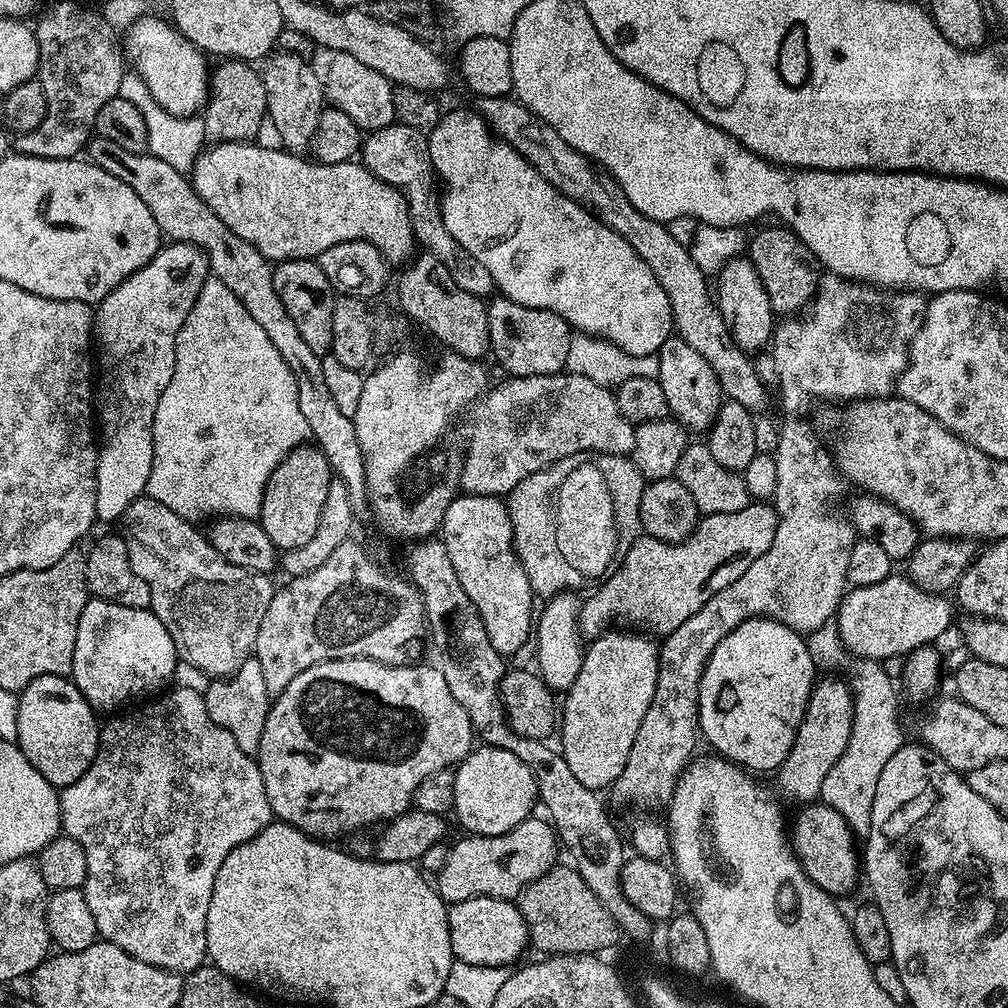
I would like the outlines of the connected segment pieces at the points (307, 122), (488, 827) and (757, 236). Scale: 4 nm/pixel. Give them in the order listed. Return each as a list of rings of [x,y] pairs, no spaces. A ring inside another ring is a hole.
[[[285,52],[273,53],[263,65],[262,75],[266,86],[267,119],[289,152],[304,154],[311,149],[314,130],[318,126],[321,108],[325,107],[324,84],[316,72],[304,60]]]
[[[487,746],[477,747],[461,764],[455,765],[452,781],[454,794],[451,811],[456,812],[457,822],[465,828],[463,831],[474,836],[506,834],[523,820],[529,819],[533,815],[532,807],[538,804],[535,776],[530,766],[510,750]]]
[[[775,227],[764,228],[753,234],[748,252],[746,251],[746,259],[754,266],[754,270],[758,270],[758,278],[762,278],[762,286],[766,286],[773,313],[787,318],[807,308],[812,297],[816,295],[822,272],[816,255],[793,234],[791,228]]]

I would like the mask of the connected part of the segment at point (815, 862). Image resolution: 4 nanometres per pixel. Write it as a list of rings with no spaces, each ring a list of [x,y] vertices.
[[[823,802],[805,803],[797,814],[796,821],[790,824],[790,847],[794,851],[796,859],[800,861],[800,867],[808,875],[808,879],[817,884],[822,891],[826,891],[833,898],[841,898],[856,884],[856,872],[858,876],[858,848],[854,833],[849,828],[842,814],[831,808],[829,804]]]

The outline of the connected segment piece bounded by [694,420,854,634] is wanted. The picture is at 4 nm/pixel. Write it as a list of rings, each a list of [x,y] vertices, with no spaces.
[[[788,420],[779,425],[780,437],[774,450],[778,466],[778,486],[774,497],[778,519],[774,542],[770,542],[770,550],[766,550],[766,554],[750,562],[750,568],[742,574],[742,578],[718,590],[718,594],[714,594],[704,603],[702,610],[694,614],[696,620],[708,620],[708,628],[716,628],[716,620],[720,620],[720,628],[724,628],[724,624],[735,624],[738,627],[744,620],[763,618],[778,622],[795,632],[809,634],[808,632],[818,631],[827,620],[829,623],[835,617],[846,591],[846,566],[854,536],[845,517],[843,520],[842,517],[828,512],[828,499],[842,495],[844,488],[846,489],[846,481],[836,471],[831,451],[826,447],[825,441],[816,437],[817,429],[813,428],[804,420]]]

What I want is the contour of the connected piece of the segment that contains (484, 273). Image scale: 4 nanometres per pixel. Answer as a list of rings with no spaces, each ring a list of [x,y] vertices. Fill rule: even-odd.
[[[393,122],[385,126],[369,131],[362,140],[362,163],[365,168],[382,182],[393,184],[404,193],[404,200],[408,204],[408,213],[412,219],[412,229],[417,241],[426,247],[427,255],[437,256],[450,270],[454,282],[462,286],[470,294],[481,298],[493,295],[494,285],[490,278],[490,270],[478,262],[478,258],[468,255],[460,246],[460,242],[450,234],[444,212],[440,209],[440,200],[436,197],[437,173],[432,167],[432,161],[428,155],[429,137],[423,132],[414,130],[410,126]]]

